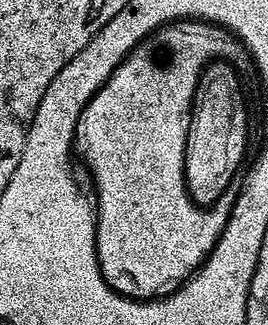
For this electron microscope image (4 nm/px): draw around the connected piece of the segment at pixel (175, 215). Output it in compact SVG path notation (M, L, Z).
M173 21L170 23L164 24L162 27L156 28L155 31L152 32L151 35L147 35L142 42L140 42L139 45L134 48L134 50L129 53L129 55L126 56L125 59L123 59L120 64L112 70L112 75L110 78L108 78L107 83L104 83L101 85L98 90L96 91L95 95L92 96L92 100L88 102L87 110L89 112L91 111L112 111L112 123L96 123L93 125L93 127L85 126L82 131L84 143L86 146L88 146L88 167L90 170L92 170L92 179L96 183L100 183L96 187L96 195L94 191L94 206L96 208L96 225L97 228L102 229L102 233L97 234L96 237L96 246L97 248L100 248L100 250L97 250L96 252L96 259L100 263L100 271L104 274L104 280L109 283L110 286L115 289L119 295L125 295L127 299L138 299L141 301L147 301L150 299L158 299L161 298L162 293L171 293L176 290L177 287L180 286L181 283L184 282L184 280L189 279L192 274L195 273L195 271L198 270L198 268L201 267L202 264L204 264L205 259L207 259L209 253L214 249L214 245L218 241L218 237L220 234L224 232L225 227L228 226L228 218L230 217L230 213L232 212L232 209L226 209L226 203L222 205L222 215L216 215L216 211L214 211L214 215L206 215L206 213L200 213L200 199L196 199L196 195L191 191L190 189L190 180L192 178L192 174L190 173L190 169L188 167L188 153L186 153L186 149L190 149L190 132L194 130L194 116L199 113L200 111L200 99L202 99L202 85L204 85L204 79L206 79L206 75L208 75L208 55L210 55L210 51L216 51L218 53L218 49L220 47L227 48L229 46L228 42L233 42L234 36L231 31L215 24L210 23L207 21Z

